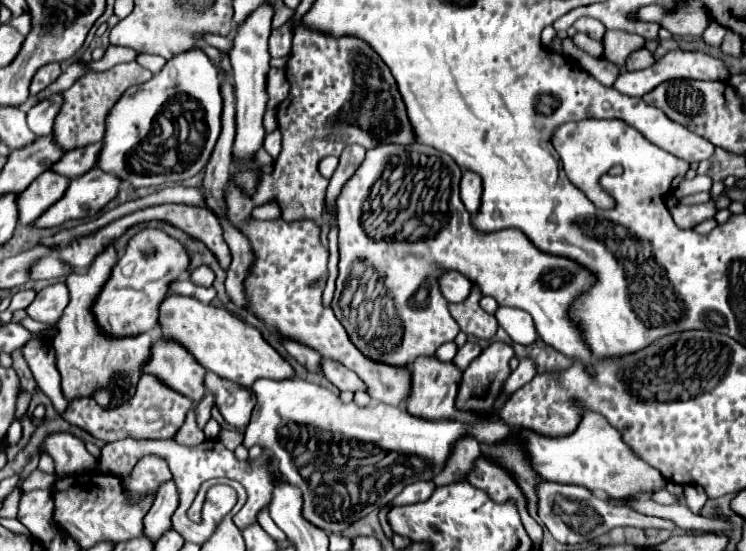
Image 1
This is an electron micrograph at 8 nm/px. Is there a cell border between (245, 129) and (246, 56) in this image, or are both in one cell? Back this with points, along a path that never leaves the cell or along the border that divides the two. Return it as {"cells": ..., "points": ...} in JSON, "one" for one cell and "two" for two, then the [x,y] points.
{"cells":"one","points":[[249,115]]}

